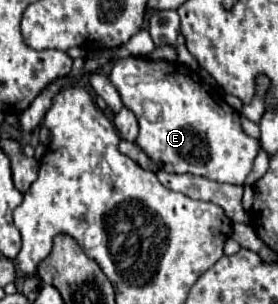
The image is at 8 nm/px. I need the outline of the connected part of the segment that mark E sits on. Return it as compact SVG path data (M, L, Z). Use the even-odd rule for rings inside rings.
M143 57L117 59L111 73L111 83L119 91L123 105L139 119L137 145L151 157L151 161L167 173L191 173L219 183L245 185L253 169L253 159L259 143L241 127L241 115L229 107L211 85L207 85L187 65L169 61L149 61ZM143 103L159 103L161 119L147 121Z

